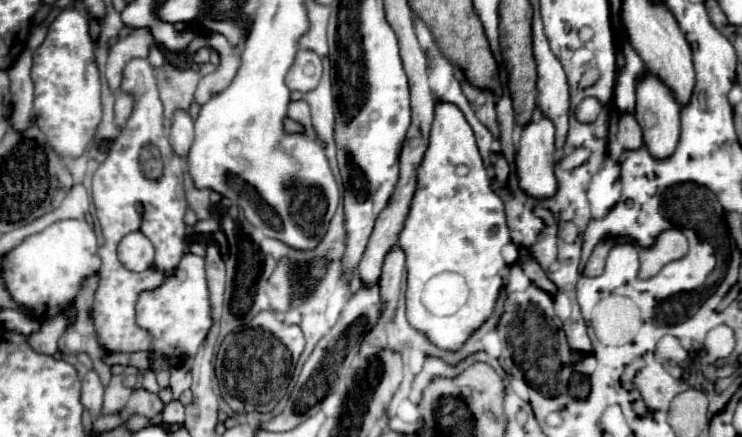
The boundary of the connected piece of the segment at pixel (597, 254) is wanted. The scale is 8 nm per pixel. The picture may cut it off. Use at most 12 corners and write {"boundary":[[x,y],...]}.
{"boundary":[[601,241],[585,269],[583,275],[597,277],[605,267],[605,257],[609,253],[611,241]]}

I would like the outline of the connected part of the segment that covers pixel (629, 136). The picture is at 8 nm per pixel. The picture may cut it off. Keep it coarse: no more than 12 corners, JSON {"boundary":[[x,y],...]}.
{"boundary":[[633,113],[621,115],[617,141],[623,149],[643,145]]}

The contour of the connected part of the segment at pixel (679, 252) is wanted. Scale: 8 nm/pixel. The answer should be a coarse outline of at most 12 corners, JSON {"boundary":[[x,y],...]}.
{"boundary":[[679,229],[657,235],[641,247],[641,279],[657,275],[667,263],[687,255]]}

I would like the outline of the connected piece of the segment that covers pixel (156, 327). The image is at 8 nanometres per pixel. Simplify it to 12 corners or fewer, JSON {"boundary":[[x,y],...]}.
{"boundary":[[205,259],[141,293],[153,355],[189,363],[211,327]]}

